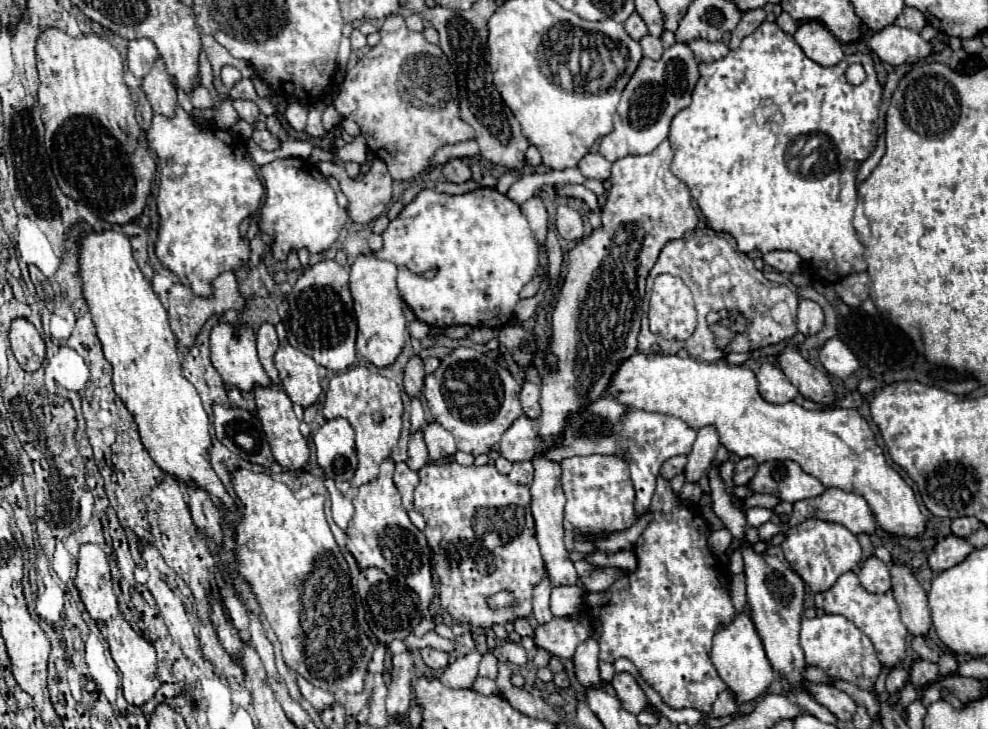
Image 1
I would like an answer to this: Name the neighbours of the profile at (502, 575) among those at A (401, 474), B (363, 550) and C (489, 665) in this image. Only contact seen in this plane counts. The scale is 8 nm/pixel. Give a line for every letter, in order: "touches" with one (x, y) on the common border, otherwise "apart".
A: touches (415, 488)
B: touches (431, 553)
C: apart

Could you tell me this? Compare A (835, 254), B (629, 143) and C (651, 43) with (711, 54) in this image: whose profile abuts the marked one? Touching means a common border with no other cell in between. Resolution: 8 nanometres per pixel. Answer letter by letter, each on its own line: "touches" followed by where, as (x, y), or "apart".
A: touches (716, 59)
B: touches (693, 53)
C: apart

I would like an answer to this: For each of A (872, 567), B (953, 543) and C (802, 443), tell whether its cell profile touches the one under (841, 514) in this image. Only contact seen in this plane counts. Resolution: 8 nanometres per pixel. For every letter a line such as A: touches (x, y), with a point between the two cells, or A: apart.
A: apart
B: apart
C: touches (861, 497)

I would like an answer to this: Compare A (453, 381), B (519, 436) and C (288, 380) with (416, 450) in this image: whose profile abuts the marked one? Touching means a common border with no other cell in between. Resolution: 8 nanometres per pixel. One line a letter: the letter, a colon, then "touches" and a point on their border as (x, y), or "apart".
A: apart
B: apart
C: apart

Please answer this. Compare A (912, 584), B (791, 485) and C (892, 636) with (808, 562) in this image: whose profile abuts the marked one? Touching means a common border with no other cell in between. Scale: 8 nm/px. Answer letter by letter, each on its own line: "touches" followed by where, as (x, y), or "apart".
A: apart
B: apart
C: touches (835, 581)

